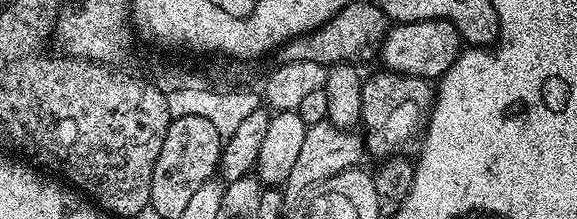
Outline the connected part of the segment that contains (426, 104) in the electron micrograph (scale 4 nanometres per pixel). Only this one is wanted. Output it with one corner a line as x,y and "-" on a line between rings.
380,69
377,75
367,76
362,85
362,109
358,119
362,126
362,134
369,156
387,157
403,152
407,143
415,144
423,136
428,125
428,118
432,115
434,102
434,87
427,79
419,79
413,75
399,75
387,69

